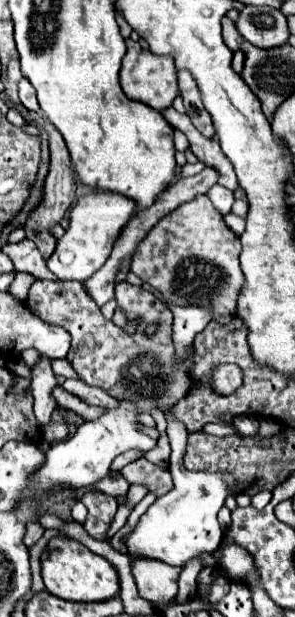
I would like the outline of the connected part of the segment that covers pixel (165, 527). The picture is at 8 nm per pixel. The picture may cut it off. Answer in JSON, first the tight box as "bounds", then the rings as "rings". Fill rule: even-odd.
{"bounds":[124,416,234,566],"rings":[[[166,416],[166,434],[168,434],[168,440],[170,440],[170,446],[172,446],[172,456],[170,456],[170,474],[172,474],[172,480],[174,480],[174,488],[166,494],[166,496],[160,496],[138,520],[136,528],[124,538],[124,546],[126,546],[126,552],[130,558],[152,558],[152,560],[160,560],[160,562],[166,562],[170,566],[184,566],[188,560],[192,560],[194,556],[200,556],[200,554],[212,554],[220,542],[222,542],[222,530],[220,530],[220,524],[218,524],[218,510],[224,506],[224,498],[230,496],[230,490],[228,486],[234,482],[232,474],[218,474],[218,472],[190,472],[184,468],[183,457],[186,451],[188,430],[186,426],[176,420],[176,418],[170,418]]]}

